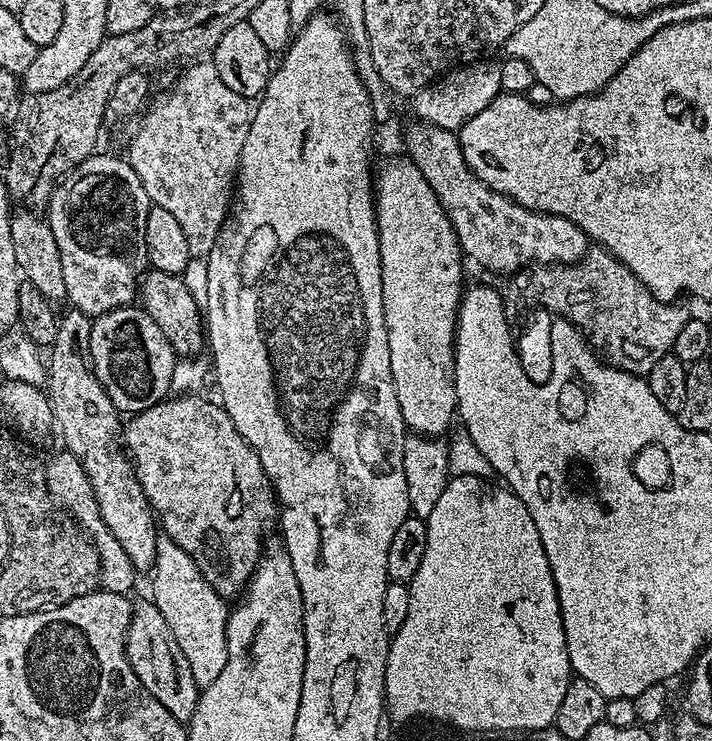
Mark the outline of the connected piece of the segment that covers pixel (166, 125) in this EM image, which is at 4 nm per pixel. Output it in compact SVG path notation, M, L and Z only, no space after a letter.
M192 62L185 68L188 69L181 74L180 81L165 96L158 97L156 105L154 100L143 113L144 121L132 136L126 159L134 174L142 178L149 201L155 207L170 210L174 219L182 224L182 234L186 236L193 257L204 258L214 246L224 219L230 215L236 174L240 171L240 155L250 130L253 109L245 97L234 94L234 90L218 78L218 70L210 62Z

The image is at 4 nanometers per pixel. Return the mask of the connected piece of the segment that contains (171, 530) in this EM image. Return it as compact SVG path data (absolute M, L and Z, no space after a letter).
M176 394L171 398L165 398L160 403L150 406L145 412L135 413L129 419L132 421L129 424L127 421L123 425L122 444L131 459L132 467L136 470L138 482L146 494L148 504L153 510L163 535L170 537L175 544L182 546L182 550L186 550L186 554L190 554L190 558L194 558L194 566L198 566L198 570L202 570L202 578L206 578L206 582L210 582L210 586L219 596L231 598L236 595L239 597L247 589L248 582L251 580L253 572L256 571L262 555L260 543L264 540L264 531L271 524L273 527L278 520L278 501L276 491L272 489L272 480L266 474L266 470L262 470L262 462L258 458L258 454L242 438L242 434L238 434L238 430L230 422L224 407L215 399L212 400L203 400L200 394Z

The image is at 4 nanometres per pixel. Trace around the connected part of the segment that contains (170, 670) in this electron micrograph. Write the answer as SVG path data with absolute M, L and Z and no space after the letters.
M151 602L137 603L132 610L130 626L126 634L126 654L134 674L138 674L138 682L174 714L174 718L181 722L192 719L196 703L200 700L202 689L196 685L194 674L190 670L190 662L186 662L184 645L172 633L168 625L169 617L158 606Z

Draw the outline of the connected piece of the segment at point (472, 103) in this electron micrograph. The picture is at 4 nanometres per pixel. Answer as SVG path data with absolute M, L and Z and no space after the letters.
M492 58L473 60L471 64L461 64L449 68L439 78L426 85L416 93L414 103L421 121L426 124L436 124L440 128L459 130L474 114L482 114L490 102L502 91L502 70L499 63Z

